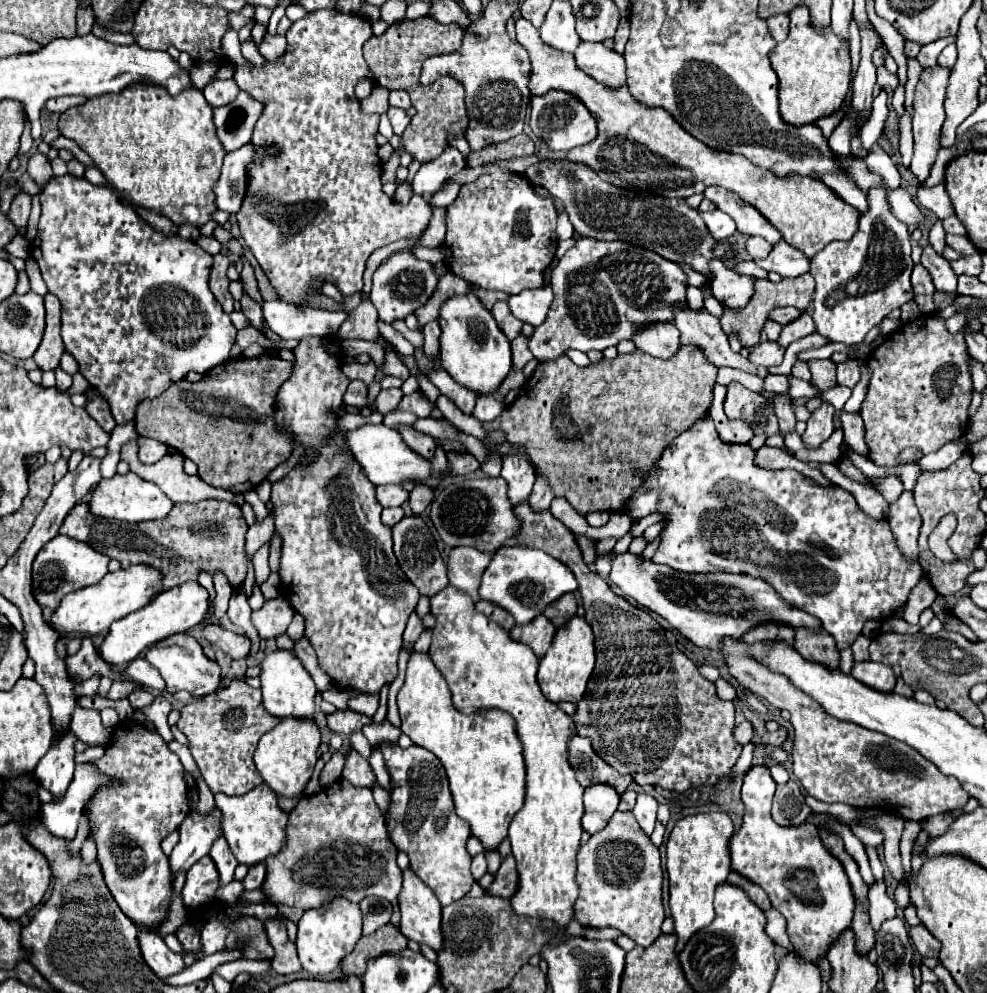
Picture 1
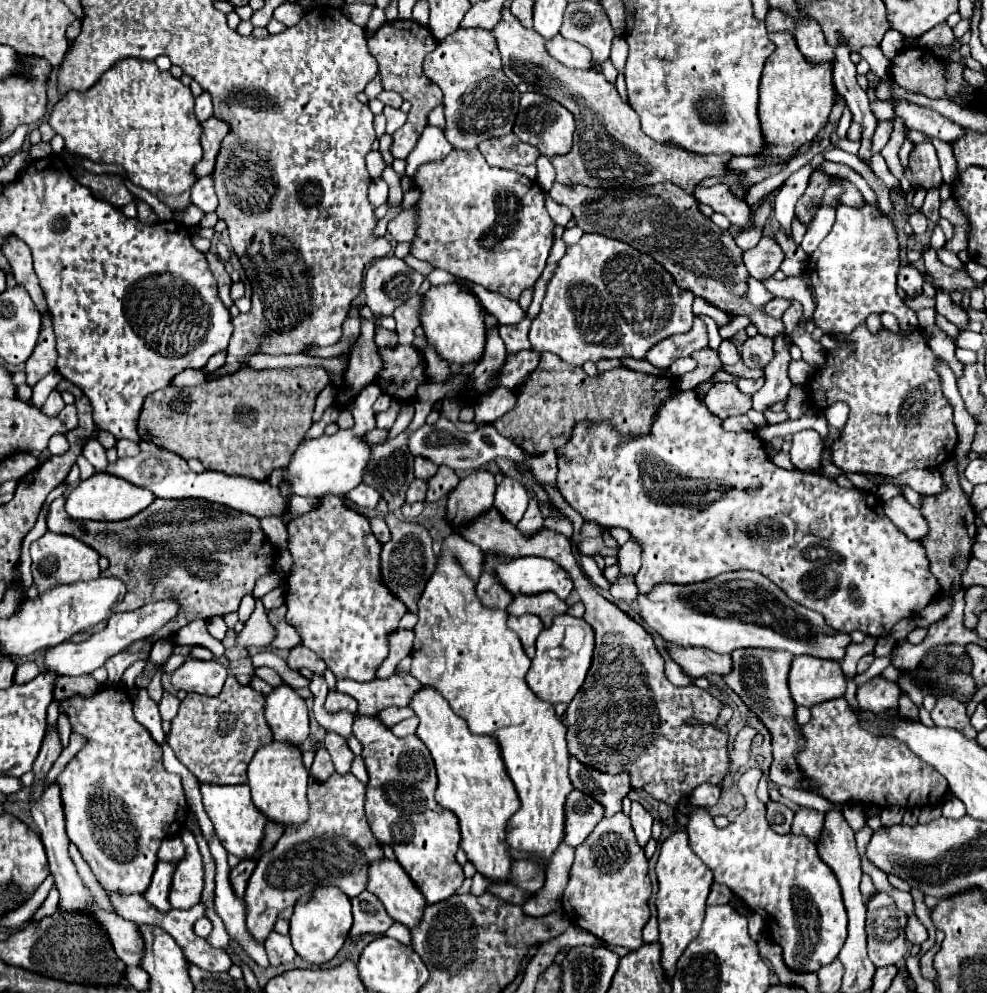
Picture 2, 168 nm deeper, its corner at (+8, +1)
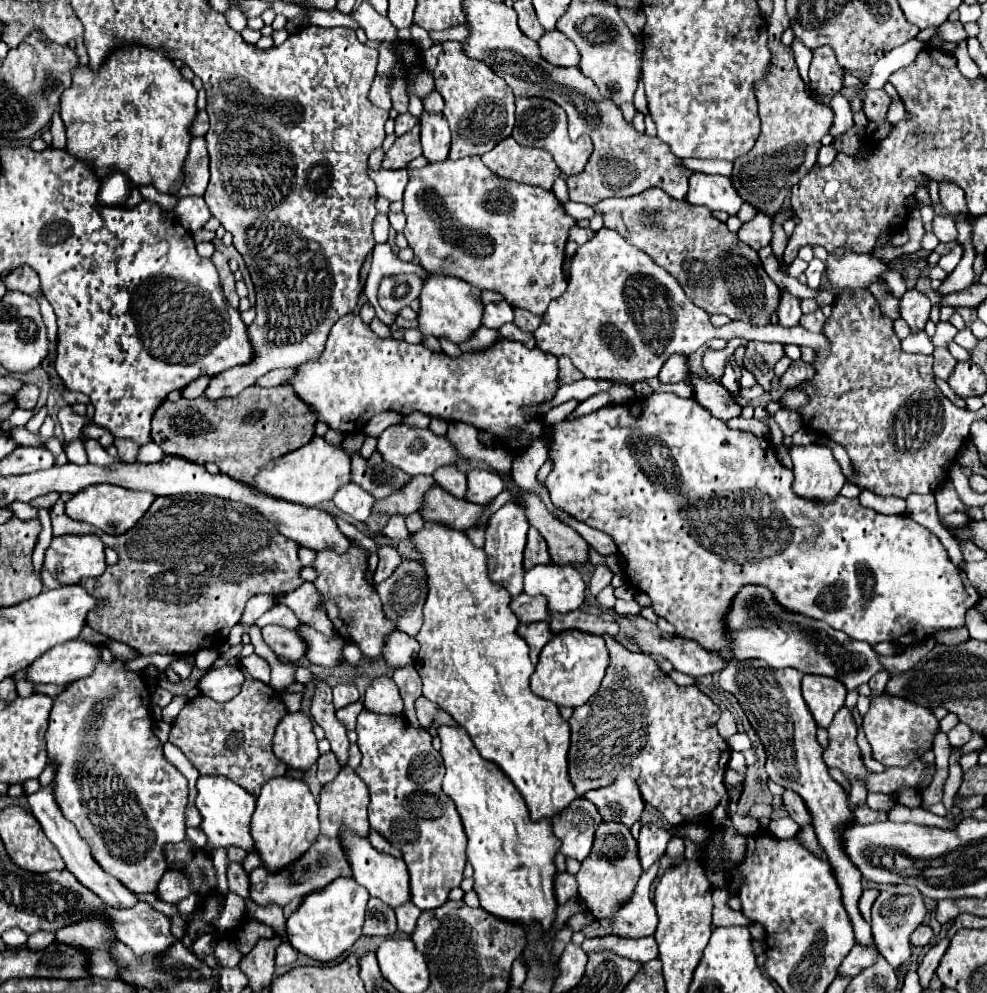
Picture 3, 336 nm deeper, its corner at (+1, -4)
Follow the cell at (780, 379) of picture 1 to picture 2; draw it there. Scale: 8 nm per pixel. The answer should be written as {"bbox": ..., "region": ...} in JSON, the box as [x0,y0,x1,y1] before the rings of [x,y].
{"bbox":[738,378,764,394],"region":[[[758,378],[758,380],[738,380],[738,388],[744,392],[744,394],[754,394],[754,392],[758,392],[760,388],[762,388],[762,384],[764,384],[764,380],[762,378]]]}

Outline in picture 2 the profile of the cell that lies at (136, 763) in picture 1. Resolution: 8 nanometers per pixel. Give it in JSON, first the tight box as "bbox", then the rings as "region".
{"bbox":[58,686,188,894],"region":[[[120,686],[102,688],[102,692],[88,698],[76,696],[72,700],[62,700],[60,710],[70,716],[72,730],[88,738],[84,748],[58,776],[68,838],[78,846],[82,858],[88,862],[106,892],[144,894],[158,862],[156,852],[162,838],[180,832],[188,818],[188,804],[184,800],[180,776],[164,770],[160,746],[154,742],[150,732],[134,720],[128,692]]]}

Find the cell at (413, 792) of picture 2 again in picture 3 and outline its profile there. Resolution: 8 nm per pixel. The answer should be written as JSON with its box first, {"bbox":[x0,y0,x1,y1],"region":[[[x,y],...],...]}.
{"bbox":[357,709,467,909],"region":[[[363,709],[357,717],[357,745],[363,755],[357,775],[369,789],[369,823],[403,851],[409,869],[411,901],[419,909],[437,909],[463,879],[467,863],[461,817],[443,793],[443,757],[431,745],[431,733],[413,727],[403,715],[377,715]]]}

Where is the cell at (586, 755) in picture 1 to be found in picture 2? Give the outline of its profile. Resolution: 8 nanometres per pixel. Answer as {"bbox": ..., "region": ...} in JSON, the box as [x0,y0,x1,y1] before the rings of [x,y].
{"bbox":[570,756,630,816],"region":[[[570,756],[570,780],[576,790],[596,798],[604,806],[606,816],[616,814],[622,808],[622,798],[630,792],[630,776],[626,772],[610,776],[596,768],[586,768],[574,756]]]}

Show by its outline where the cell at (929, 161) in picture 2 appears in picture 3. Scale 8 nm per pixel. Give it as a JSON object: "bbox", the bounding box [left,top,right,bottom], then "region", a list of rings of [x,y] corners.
{"bbox":[939,185,969,215],"region":[[[939,185],[939,195],[941,195],[941,203],[947,209],[947,213],[951,215],[969,215],[967,203],[965,203],[965,193],[961,187],[957,185]]]}

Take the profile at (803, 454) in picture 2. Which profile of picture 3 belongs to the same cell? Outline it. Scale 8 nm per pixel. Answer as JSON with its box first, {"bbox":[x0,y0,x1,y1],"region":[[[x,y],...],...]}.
{"bbox":[791,445,845,501],"region":[[[823,445],[791,447],[793,459],[793,491],[809,501],[833,501],[845,485],[845,475],[835,461],[831,449]]]}

